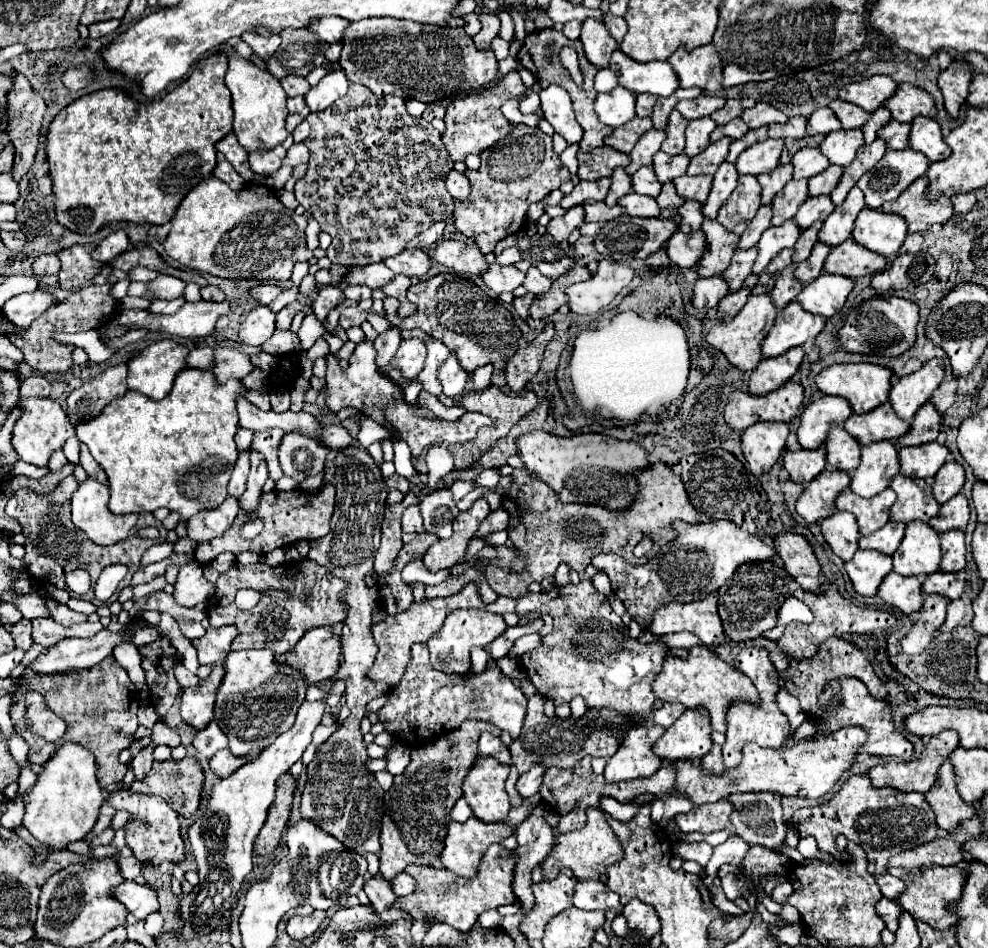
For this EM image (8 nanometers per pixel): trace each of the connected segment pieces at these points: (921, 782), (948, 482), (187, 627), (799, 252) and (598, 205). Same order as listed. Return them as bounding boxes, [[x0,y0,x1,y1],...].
[[868,730,958,794],[932,462,964,504],[180,622,204,640],[792,222,822,264],[582,200,624,222]]

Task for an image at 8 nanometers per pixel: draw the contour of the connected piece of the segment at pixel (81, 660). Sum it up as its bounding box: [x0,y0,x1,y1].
[28,630,124,674]

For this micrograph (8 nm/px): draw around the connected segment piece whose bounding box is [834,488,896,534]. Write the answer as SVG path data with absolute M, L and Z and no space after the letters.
M886 488L884 492L876 494L874 498L860 498L852 490L842 492L836 498L836 510L846 510L856 516L860 534L872 534L882 528L890 518L890 506L896 500L896 492Z

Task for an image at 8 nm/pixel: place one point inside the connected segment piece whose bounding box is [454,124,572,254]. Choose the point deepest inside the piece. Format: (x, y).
(522, 169)

